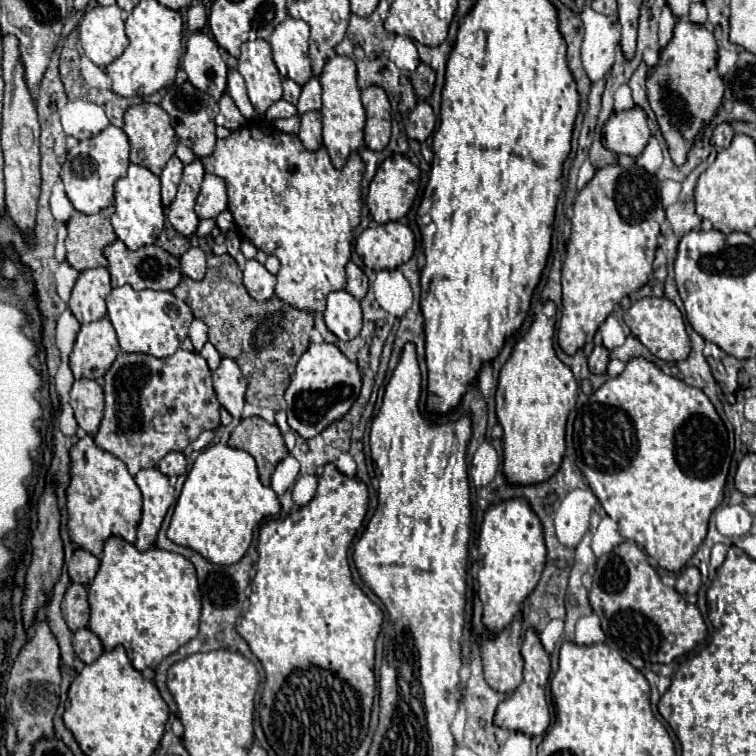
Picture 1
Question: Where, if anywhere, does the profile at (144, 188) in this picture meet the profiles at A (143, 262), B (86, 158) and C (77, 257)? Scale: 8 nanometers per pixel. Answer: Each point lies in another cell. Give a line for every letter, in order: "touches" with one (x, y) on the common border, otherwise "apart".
A: touches (132, 249)
B: touches (116, 181)
C: touches (113, 228)

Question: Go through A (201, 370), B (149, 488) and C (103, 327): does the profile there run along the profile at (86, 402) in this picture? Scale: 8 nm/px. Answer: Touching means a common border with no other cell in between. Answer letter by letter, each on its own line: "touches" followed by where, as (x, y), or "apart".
A: touches (104, 407)
B: apart
C: touches (88, 377)

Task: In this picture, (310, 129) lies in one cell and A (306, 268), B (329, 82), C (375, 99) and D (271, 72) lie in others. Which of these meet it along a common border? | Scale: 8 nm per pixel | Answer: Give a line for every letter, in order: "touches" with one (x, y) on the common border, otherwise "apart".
A: touches (305, 147)
B: touches (322, 127)
C: apart
D: apart

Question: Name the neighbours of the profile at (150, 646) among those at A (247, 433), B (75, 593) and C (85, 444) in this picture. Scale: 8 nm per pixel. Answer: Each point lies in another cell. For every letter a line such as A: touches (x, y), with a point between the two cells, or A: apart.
A: apart
B: touches (88, 606)
C: touches (116, 536)

